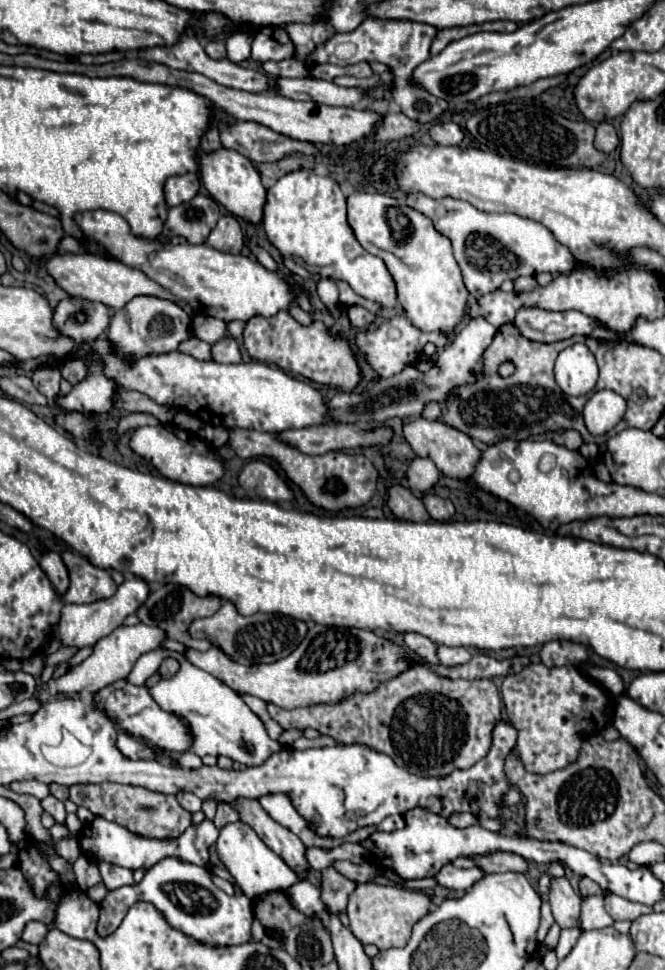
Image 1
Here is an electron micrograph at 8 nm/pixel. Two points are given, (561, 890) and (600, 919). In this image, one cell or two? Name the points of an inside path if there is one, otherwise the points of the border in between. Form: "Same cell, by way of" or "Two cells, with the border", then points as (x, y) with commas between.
Two cells, with the border (583, 897), (583, 902), (581, 905), (580, 922), (582, 923), (582, 928), (584, 930)

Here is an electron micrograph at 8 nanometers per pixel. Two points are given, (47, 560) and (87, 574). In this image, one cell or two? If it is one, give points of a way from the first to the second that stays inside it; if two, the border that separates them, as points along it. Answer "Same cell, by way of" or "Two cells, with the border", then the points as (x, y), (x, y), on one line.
Two cells, with the border (61, 554), (64, 564), (66, 564), (67, 566), (70, 577), (70, 587), (68, 588), (66, 594), (64, 594), (63, 596)

